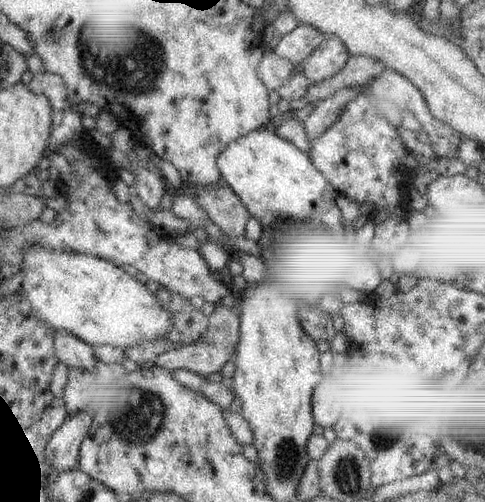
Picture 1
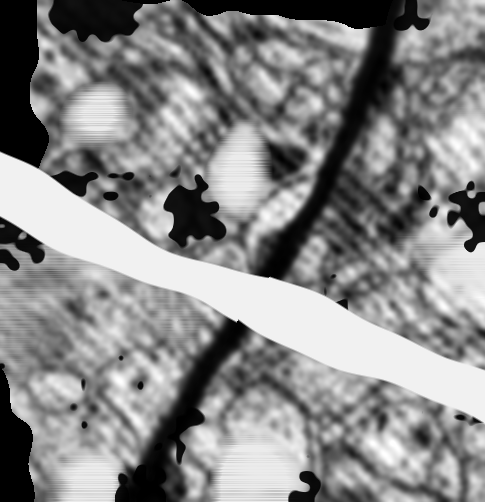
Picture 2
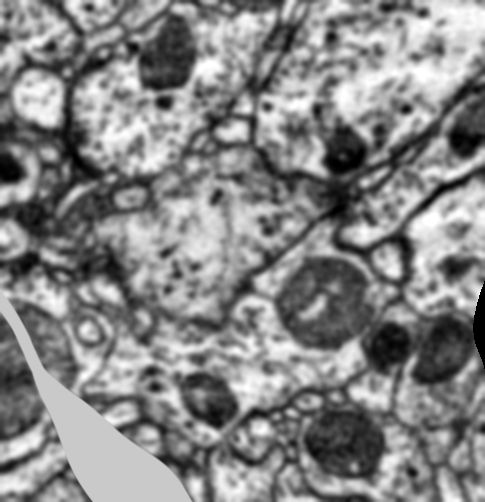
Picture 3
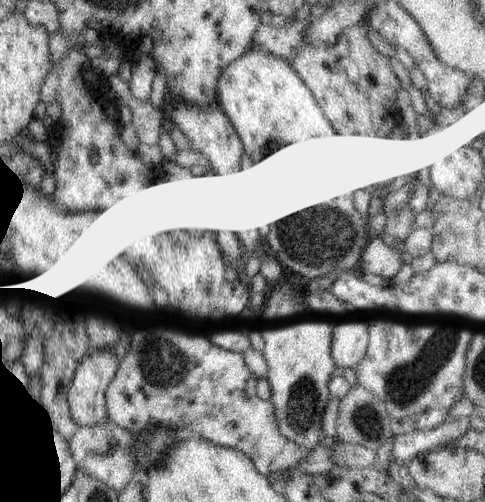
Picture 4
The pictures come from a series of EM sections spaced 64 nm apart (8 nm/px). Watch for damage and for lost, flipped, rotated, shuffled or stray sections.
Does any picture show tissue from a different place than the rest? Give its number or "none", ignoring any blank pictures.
3

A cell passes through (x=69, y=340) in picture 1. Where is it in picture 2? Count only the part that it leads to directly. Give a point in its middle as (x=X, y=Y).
(x=473, y=355)

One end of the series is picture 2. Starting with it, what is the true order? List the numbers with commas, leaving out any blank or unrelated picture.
2, 4, 1

